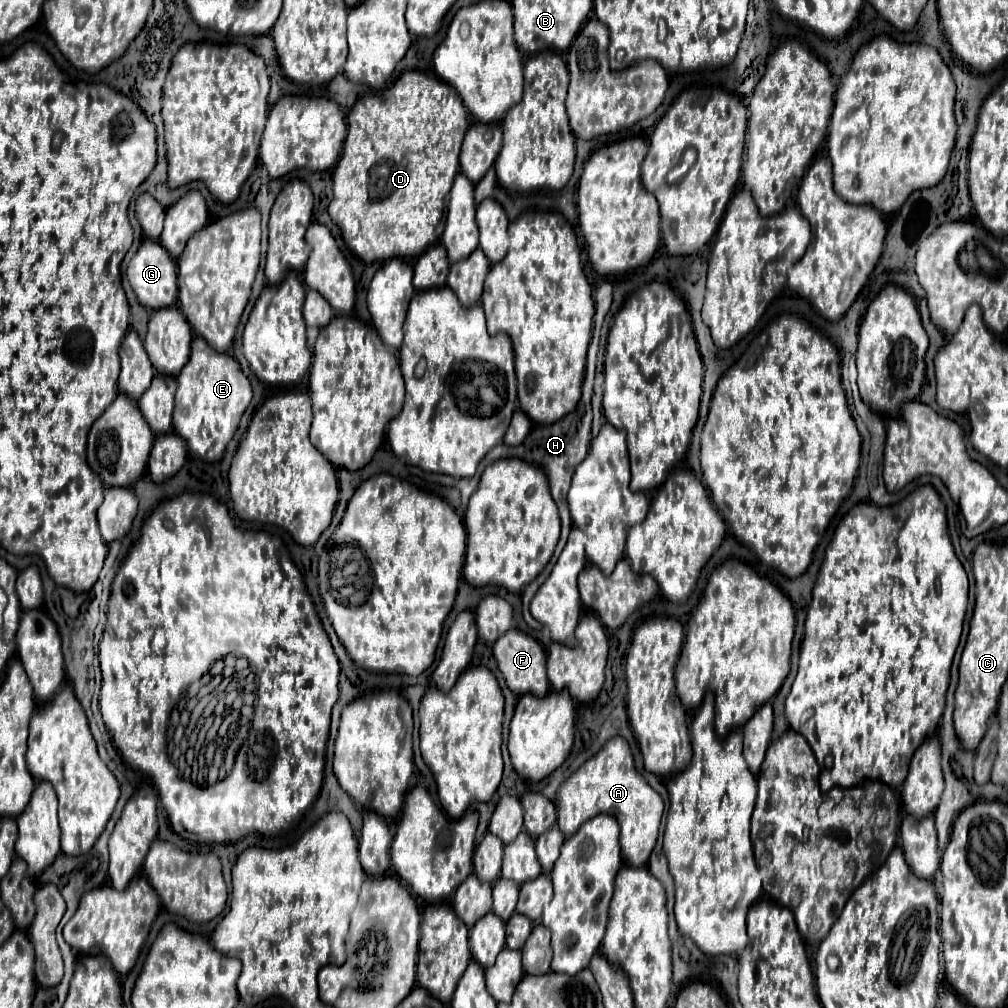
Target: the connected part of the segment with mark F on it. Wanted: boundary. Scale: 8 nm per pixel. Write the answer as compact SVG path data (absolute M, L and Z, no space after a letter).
M511 628L507 634L503 634L503 638L499 638L493 644L493 656L513 694L545 696L549 692L549 680L547 680L547 670L545 670L547 654L545 654L543 646L529 634L517 630L517 628Z

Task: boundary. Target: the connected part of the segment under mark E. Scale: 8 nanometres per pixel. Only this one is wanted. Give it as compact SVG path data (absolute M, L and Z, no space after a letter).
M195 336L191 358L187 360L187 366L183 366L183 374L177 378L173 414L175 432L187 442L189 450L203 456L207 462L221 460L251 398L251 382L243 374L239 362L227 352L215 352L203 338Z

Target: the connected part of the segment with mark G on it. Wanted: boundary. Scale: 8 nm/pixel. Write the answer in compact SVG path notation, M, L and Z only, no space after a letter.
M149 238L143 240L137 254L129 262L127 278L139 302L151 310L165 308L177 302L177 262L171 258L171 254L167 254L167 250L159 244L159 240L149 240Z

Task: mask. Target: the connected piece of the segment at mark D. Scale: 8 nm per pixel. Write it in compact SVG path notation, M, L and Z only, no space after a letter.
M407 70L385 92L361 96L349 110L347 124L349 134L343 154L333 170L333 200L327 208L331 220L341 228L347 246L363 262L419 258L441 238L445 200L459 172L459 150L469 118L457 90L437 76Z

